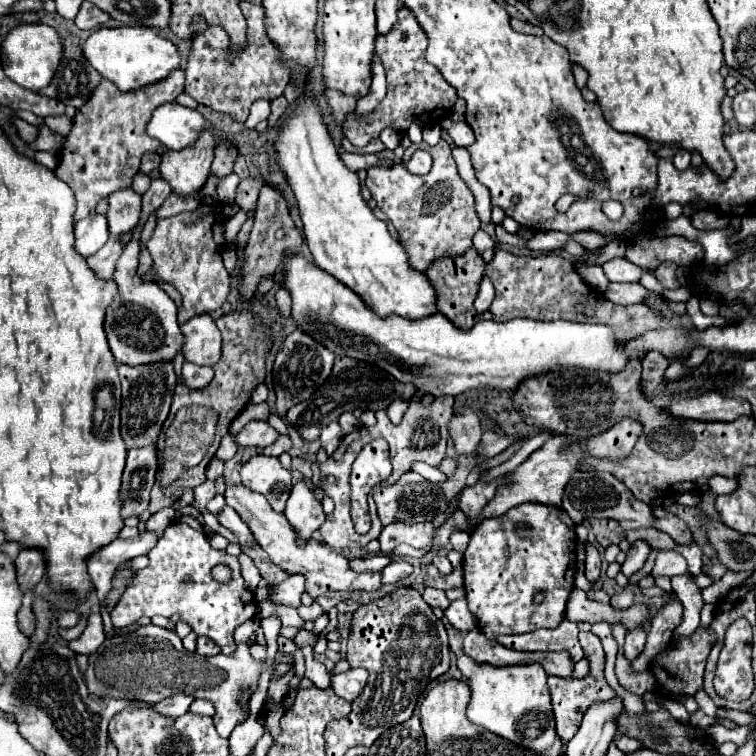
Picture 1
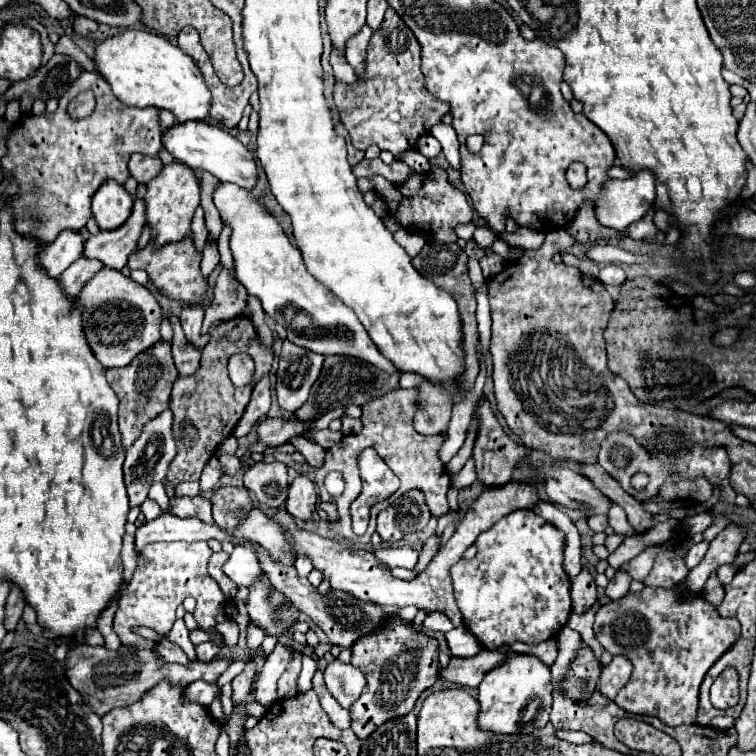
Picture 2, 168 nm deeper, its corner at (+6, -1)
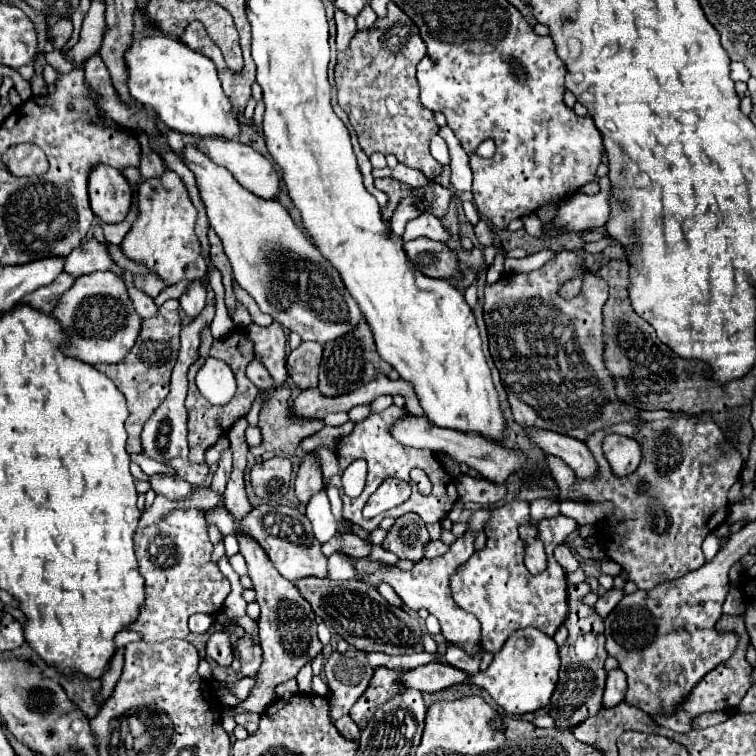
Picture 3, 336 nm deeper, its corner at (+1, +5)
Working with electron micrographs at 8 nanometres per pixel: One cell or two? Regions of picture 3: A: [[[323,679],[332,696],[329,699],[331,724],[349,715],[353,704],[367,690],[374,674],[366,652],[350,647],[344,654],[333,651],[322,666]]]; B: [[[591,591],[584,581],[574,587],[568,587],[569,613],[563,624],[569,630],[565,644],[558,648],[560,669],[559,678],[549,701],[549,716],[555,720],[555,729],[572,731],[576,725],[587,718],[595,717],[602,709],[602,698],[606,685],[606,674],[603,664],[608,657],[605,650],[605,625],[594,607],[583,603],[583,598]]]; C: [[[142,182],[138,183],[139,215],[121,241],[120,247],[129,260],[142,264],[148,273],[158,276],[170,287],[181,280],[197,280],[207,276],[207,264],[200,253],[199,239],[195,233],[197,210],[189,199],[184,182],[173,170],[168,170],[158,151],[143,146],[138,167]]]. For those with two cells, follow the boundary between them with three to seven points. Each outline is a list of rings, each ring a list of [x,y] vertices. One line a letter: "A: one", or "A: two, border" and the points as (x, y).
A: one
B: one
C: two, border (167, 168), (157, 177), (142, 179)

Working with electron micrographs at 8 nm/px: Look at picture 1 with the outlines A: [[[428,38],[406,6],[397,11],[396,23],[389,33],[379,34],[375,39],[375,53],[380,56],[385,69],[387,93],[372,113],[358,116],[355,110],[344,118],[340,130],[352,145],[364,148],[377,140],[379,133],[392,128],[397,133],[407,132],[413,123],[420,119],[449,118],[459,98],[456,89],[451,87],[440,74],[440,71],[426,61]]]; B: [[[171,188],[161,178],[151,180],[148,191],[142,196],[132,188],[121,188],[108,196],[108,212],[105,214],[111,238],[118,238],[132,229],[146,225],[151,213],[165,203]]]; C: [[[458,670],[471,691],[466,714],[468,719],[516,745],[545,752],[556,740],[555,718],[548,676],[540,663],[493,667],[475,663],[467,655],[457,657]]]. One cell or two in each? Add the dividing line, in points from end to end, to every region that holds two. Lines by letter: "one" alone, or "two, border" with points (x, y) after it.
A: one
B: two, border (142, 196), (140, 211), (138, 225)
C: one

